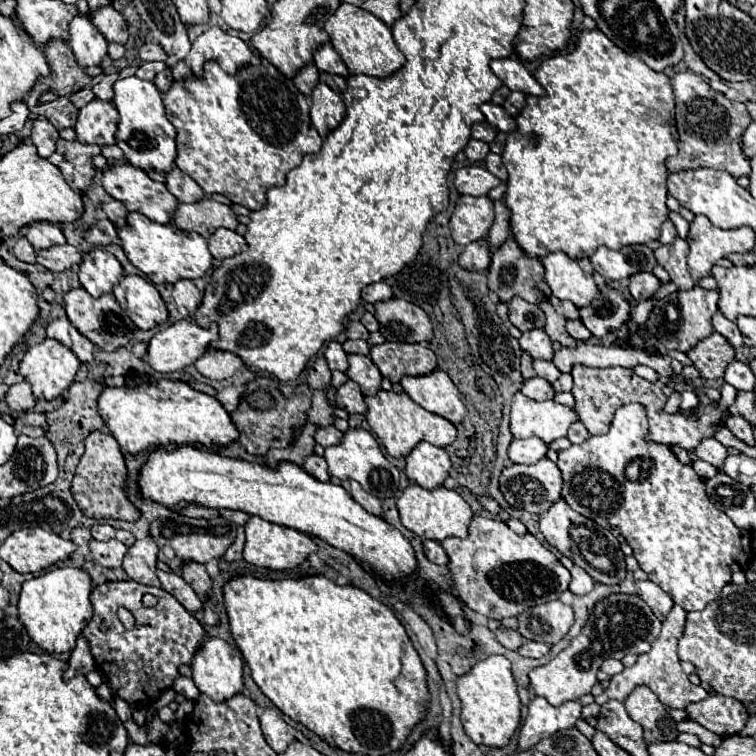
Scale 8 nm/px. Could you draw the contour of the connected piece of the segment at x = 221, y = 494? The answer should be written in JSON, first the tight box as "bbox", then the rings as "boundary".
{"bbox":[139,446,417,580],"boundary":[[[179,446],[173,452],[151,452],[149,462],[141,468],[139,486],[145,498],[151,498],[167,508],[173,508],[181,500],[199,502],[219,510],[243,510],[251,516],[313,534],[331,546],[357,556],[363,564],[375,568],[375,574],[387,580],[395,580],[417,570],[415,552],[399,530],[361,508],[361,504],[357,504],[343,486],[319,482],[301,466],[291,462],[281,462],[277,470],[273,470],[245,460],[223,458],[195,446]]]}

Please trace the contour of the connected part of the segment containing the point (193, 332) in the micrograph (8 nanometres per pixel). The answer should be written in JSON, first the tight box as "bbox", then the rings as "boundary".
{"bbox":[145,320,217,372],"boundary":[[[179,320],[147,342],[145,360],[155,372],[183,370],[205,354],[207,344],[217,338],[217,324],[201,328],[193,320]]]}

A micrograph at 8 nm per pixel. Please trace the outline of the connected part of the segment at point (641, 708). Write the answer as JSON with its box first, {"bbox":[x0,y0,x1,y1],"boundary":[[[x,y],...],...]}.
{"bbox":[623,686,677,744],"boundary":[[[637,686],[623,704],[627,714],[643,726],[643,740],[647,744],[677,740],[677,722],[649,688]]]}

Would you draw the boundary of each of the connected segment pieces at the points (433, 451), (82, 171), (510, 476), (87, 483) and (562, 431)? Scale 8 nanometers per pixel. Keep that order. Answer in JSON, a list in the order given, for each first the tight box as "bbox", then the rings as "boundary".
[{"bbox":[405,442,451,490],"boundary":[[[419,442],[411,450],[411,454],[405,456],[405,460],[407,460],[405,466],[407,478],[427,490],[435,490],[443,486],[451,470],[451,460],[447,452],[429,442]]]},{"bbox":[47,138,101,192],"boundary":[[[59,138],[55,154],[49,156],[47,160],[61,170],[65,182],[75,192],[85,192],[91,186],[93,176],[95,176],[91,158],[99,152],[101,152],[101,148],[97,144],[81,144],[77,140],[67,142],[67,140]]]},{"bbox":[499,458,561,514],"boundary":[[[543,458],[537,464],[509,464],[499,476],[499,490],[513,508],[543,514],[561,498],[561,472],[555,462]]]},{"bbox":[71,432,141,522],"boundary":[[[91,432],[85,440],[85,454],[81,456],[81,462],[75,470],[75,478],[71,484],[71,492],[79,510],[87,518],[97,520],[117,518],[135,522],[141,518],[141,512],[127,500],[125,488],[127,488],[127,466],[117,440],[105,432]]]},{"bbox":[509,392,579,444],"boundary":[[[517,392],[511,406],[509,428],[513,438],[537,436],[545,444],[551,444],[553,440],[567,436],[569,426],[577,420],[579,416],[573,408],[567,408],[555,400],[535,402]]]}]

